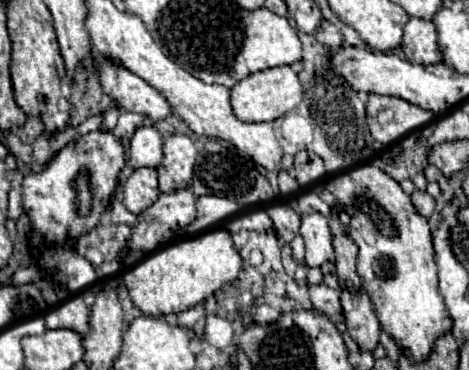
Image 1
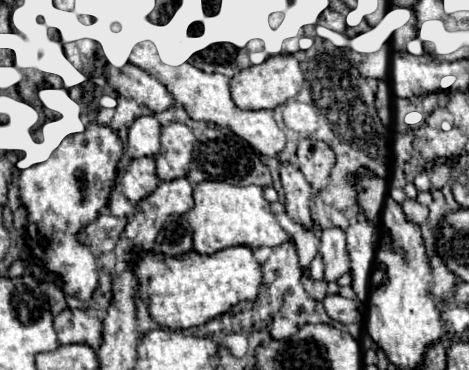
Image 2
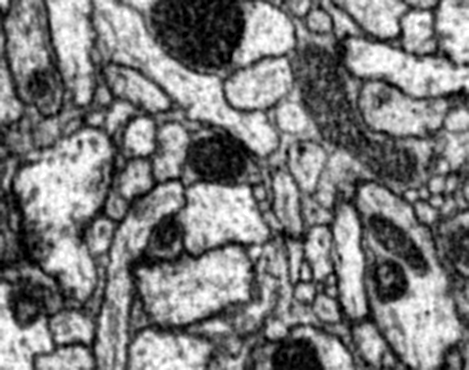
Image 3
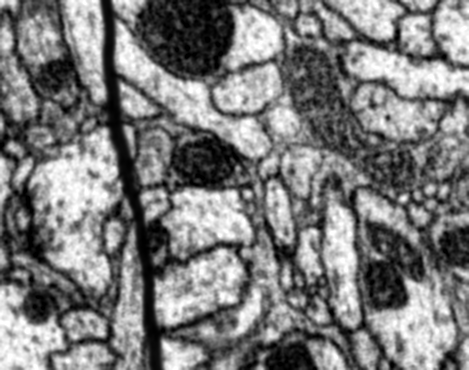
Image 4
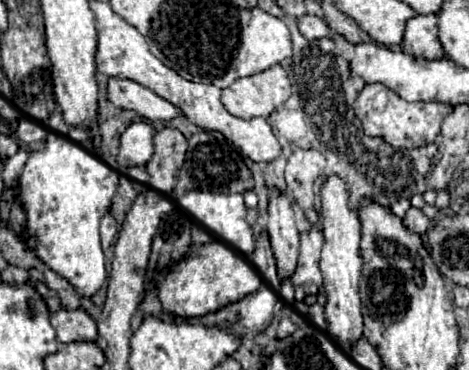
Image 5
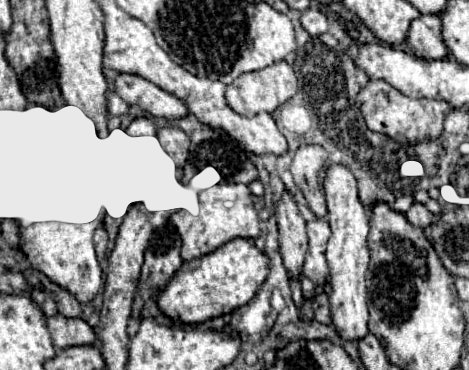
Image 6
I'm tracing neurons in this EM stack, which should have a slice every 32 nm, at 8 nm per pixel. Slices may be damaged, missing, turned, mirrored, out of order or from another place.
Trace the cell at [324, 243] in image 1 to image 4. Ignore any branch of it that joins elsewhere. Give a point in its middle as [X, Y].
[308, 255]

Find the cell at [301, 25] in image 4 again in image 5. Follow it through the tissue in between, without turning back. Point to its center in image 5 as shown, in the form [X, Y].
[314, 27]

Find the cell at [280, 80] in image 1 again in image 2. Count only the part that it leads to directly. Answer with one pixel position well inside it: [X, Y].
[268, 84]

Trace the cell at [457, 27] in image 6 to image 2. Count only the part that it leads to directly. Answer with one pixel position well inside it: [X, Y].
[453, 25]

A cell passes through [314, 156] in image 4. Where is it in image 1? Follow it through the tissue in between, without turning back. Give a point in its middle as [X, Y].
[309, 168]

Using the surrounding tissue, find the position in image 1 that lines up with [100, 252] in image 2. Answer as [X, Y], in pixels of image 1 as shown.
[102, 264]

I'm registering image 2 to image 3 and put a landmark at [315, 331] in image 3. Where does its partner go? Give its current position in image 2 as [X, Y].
[326, 332]

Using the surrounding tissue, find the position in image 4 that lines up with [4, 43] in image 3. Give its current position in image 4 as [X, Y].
[15, 40]

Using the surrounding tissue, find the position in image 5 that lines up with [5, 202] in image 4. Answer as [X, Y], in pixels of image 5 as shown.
[0, 196]

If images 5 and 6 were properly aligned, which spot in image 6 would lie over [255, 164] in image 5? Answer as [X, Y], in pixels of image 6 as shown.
[259, 158]

